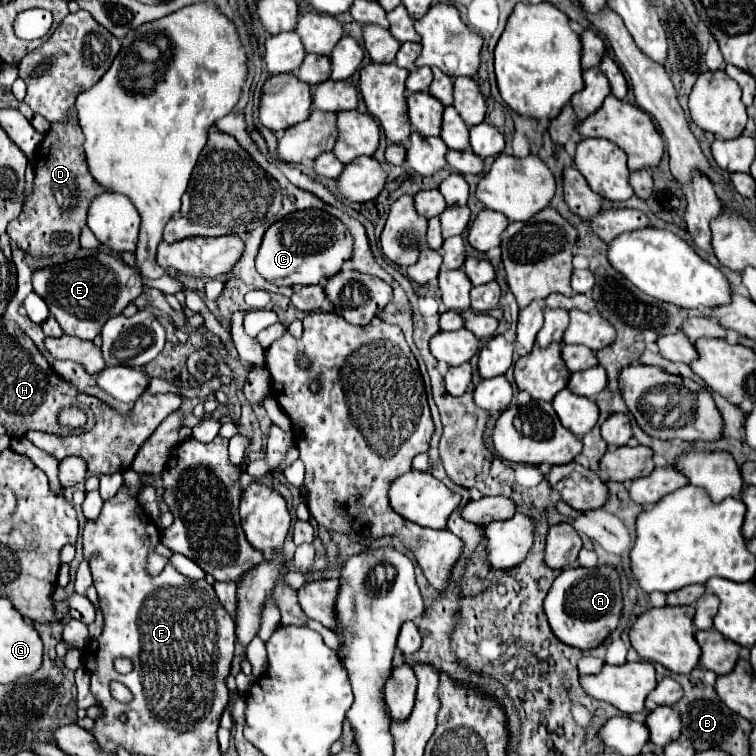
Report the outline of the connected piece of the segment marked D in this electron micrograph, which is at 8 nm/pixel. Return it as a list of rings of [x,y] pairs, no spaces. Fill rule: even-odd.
[[[75,107],[69,109],[67,121],[51,123],[45,139],[37,149],[33,191],[23,203],[21,215],[7,227],[9,239],[31,257],[75,255],[79,251],[79,233],[85,227],[87,209],[105,189],[93,181],[83,153],[83,133],[77,125]]]

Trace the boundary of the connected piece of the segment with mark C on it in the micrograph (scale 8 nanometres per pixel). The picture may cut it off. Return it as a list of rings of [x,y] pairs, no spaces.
[[[305,209],[285,215],[265,231],[255,267],[261,277],[277,287],[319,285],[341,269],[341,265],[351,257],[351,251],[353,239],[339,219],[323,209]]]

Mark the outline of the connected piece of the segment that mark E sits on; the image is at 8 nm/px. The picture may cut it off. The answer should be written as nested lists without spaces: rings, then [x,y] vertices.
[[[97,253],[85,259],[75,259],[51,269],[33,273],[33,291],[49,305],[51,315],[57,319],[65,335],[93,341],[105,321],[119,315],[143,291],[141,275],[125,265],[119,257]]]

